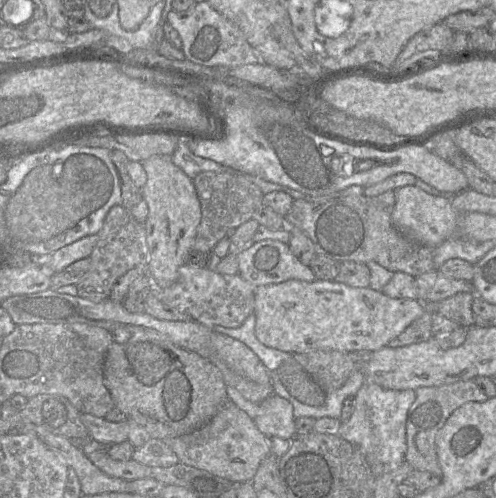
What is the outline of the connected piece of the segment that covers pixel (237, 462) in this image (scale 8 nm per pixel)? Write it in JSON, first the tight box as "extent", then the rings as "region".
{"extent":[162,399,271,482],"region":[[[227,399],[217,414],[205,426],[189,434],[162,440],[177,455],[182,464],[208,471],[235,482],[251,482],[271,448],[254,420],[233,401]]]}

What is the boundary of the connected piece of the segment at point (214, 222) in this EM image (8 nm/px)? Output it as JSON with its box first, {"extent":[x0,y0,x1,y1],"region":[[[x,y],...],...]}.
{"extent":[191,170,263,252],"region":[[[235,170],[221,172],[207,171],[197,174],[193,183],[201,205],[201,221],[197,228],[197,234],[191,251],[212,252],[214,246],[227,234],[229,230],[234,230],[241,224],[252,219],[254,212],[263,204],[263,192],[251,182],[246,175]]]}

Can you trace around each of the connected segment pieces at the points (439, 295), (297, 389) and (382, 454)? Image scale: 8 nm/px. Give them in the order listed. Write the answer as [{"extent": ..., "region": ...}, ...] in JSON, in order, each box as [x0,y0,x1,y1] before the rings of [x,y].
[{"extent":[416,270,474,303],"region":[[[440,270],[426,272],[416,277],[417,300],[422,303],[439,303],[460,292],[474,292],[472,281],[446,277]]]},{"extent":[276,355,326,407],"region":[[[293,355],[285,360],[276,369],[276,372],[289,394],[299,402],[314,407],[325,404],[326,393],[295,360]]]},{"extent":[338,381,415,478],"region":[[[365,381],[355,395],[351,417],[341,423],[338,435],[362,451],[376,478],[394,471],[405,461],[407,415],[415,398],[413,389],[391,390]]]}]

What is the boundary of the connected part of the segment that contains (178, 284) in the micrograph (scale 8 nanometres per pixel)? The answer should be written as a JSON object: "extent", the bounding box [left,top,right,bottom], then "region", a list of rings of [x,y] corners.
{"extent":[151,263,255,329],"region":[[[188,263],[180,266],[176,281],[169,287],[156,287],[151,280],[152,295],[211,329],[216,325],[226,328],[240,327],[247,317],[254,313],[254,290],[255,288],[239,274],[219,274],[207,267]]]}

